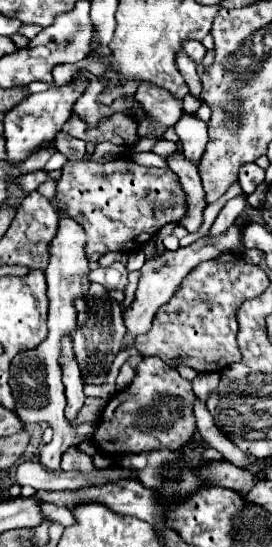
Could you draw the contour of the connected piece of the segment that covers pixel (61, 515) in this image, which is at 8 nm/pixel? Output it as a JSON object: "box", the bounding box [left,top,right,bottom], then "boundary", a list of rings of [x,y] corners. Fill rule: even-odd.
{"box":[40,503,74,527],"boundary":[[[40,503],[40,509],[42,509],[46,521],[56,521],[56,523],[62,523],[64,527],[74,523],[74,517],[68,507],[58,507],[54,503]]]}

